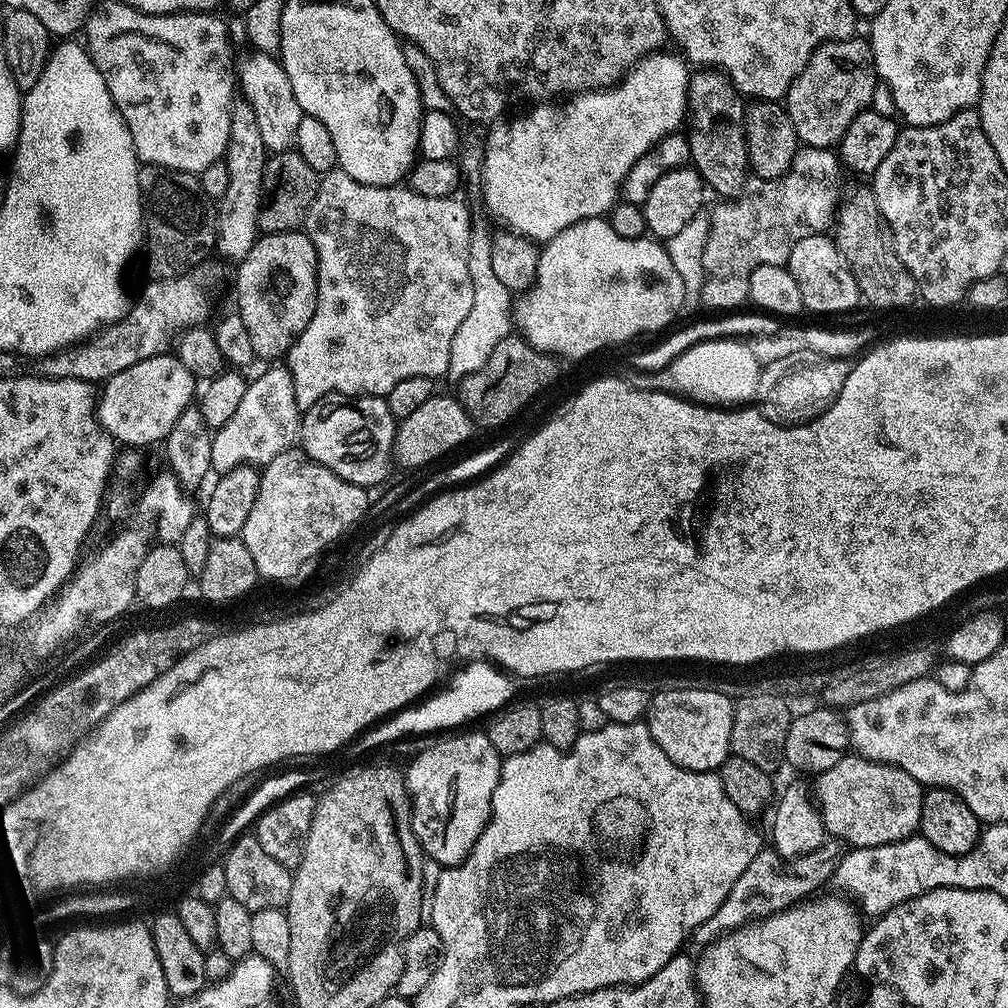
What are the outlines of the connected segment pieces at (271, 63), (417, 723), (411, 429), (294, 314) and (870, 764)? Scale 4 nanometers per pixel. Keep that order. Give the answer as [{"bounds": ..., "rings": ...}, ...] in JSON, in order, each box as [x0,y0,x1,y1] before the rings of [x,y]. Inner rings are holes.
[{"bounds":[238,51,301,153],"rings":[[[253,51],[253,56],[244,60],[244,65],[238,68],[238,92],[243,101],[254,110],[254,118],[258,118],[258,130],[262,134],[262,142],[269,153],[287,152],[296,143],[298,134],[298,122],[301,118],[301,110],[298,106],[298,98],[294,98],[294,86],[290,86],[290,78],[286,78],[284,65],[280,63],[275,55],[270,56],[267,51]]]},{"bounds":[348,661,515,756],"rings":[[[469,661],[459,667],[447,681],[448,688],[439,689],[424,699],[407,708],[402,708],[389,717],[365,729],[353,740],[348,751],[354,756],[360,756],[378,746],[394,742],[408,734],[428,734],[430,732],[446,732],[469,724],[478,718],[485,719],[507,707],[513,700],[515,681],[499,667],[489,661]],[[464,724],[464,725],[462,725]],[[458,726],[457,728],[454,728]]]},{"bounds":[392,394,474,468],"rings":[[[434,394],[414,410],[414,414],[403,417],[396,425],[396,440],[392,446],[392,454],[397,465],[404,468],[424,468],[435,462],[439,456],[455,450],[472,436],[474,425],[468,412],[460,404],[455,395],[440,396]]]},{"bounds":[234,230,316,362],"rings":[[[297,230],[261,235],[237,268],[234,308],[246,322],[256,360],[276,362],[279,356],[287,357],[292,343],[306,330],[316,305],[316,251],[308,233]]]},{"bounds":[814,754,925,848],"rings":[[[845,754],[830,770],[815,777],[814,799],[829,837],[852,848],[882,846],[917,835],[925,789],[906,770],[879,764],[859,754]]]}]

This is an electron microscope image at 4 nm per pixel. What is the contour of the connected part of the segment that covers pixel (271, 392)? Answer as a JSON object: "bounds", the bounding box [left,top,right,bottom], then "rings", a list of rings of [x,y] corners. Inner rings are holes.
{"bounds":[238,366,302,466],"rings":[[[268,366],[264,373],[249,383],[246,394],[238,406],[240,420],[256,420],[256,466],[269,464],[278,454],[289,451],[297,443],[300,435],[302,409],[294,398],[294,382],[287,367]]]}

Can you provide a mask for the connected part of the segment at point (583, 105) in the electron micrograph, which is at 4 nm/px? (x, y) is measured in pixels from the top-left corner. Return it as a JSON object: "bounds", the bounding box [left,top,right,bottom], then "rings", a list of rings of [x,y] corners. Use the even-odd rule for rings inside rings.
{"bounds":[484,50,690,242],"rings":[[[661,50],[644,57],[611,88],[573,95],[564,102],[569,104],[561,108],[536,106],[533,112],[509,124],[497,123],[484,148],[484,200],[489,210],[500,216],[504,223],[501,225],[529,240],[547,242],[574,223],[611,212],[630,166],[634,166],[634,162],[645,156],[662,137],[669,136],[685,123],[690,68],[679,55],[676,56]]]}

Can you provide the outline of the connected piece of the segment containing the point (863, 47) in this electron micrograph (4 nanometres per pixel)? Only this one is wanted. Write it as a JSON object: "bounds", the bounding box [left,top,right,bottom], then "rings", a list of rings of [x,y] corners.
{"bounds":[786,39,878,149],"rings":[[[860,39],[828,40],[824,44],[819,44],[814,50],[814,54],[810,54],[802,74],[798,74],[798,78],[794,78],[786,97],[786,107],[790,122],[796,131],[797,141],[801,145],[827,149],[839,145],[850,122],[854,122],[854,118],[858,118],[858,114],[871,105],[878,77],[872,57],[871,43],[867,39]]]}

